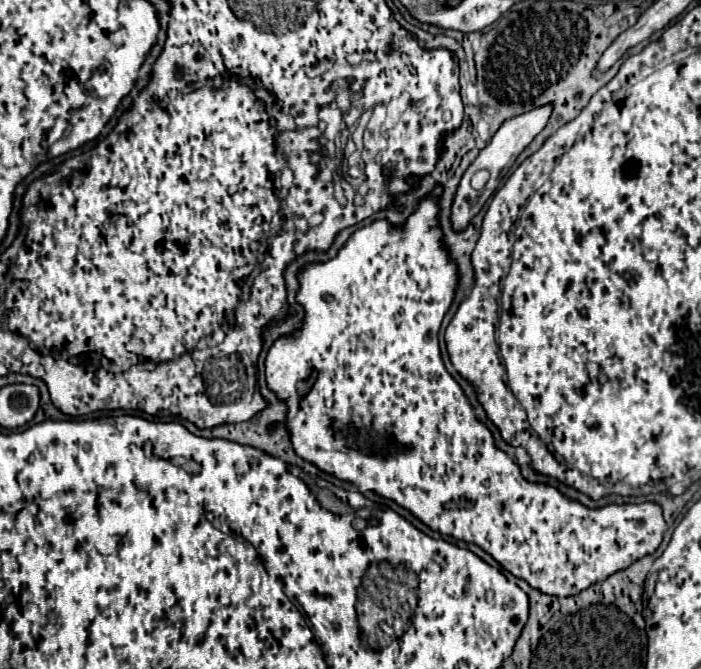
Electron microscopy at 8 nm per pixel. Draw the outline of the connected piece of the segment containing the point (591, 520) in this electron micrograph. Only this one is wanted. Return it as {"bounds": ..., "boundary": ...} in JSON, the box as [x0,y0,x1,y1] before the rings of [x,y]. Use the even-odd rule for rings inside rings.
{"bounds":[265,184,667,596],"boundary":[[[435,184],[427,200],[419,200],[415,204],[415,212],[397,228],[393,228],[385,218],[375,220],[369,226],[363,226],[355,230],[347,244],[337,252],[333,260],[327,262],[307,262],[301,272],[297,274],[299,290],[297,290],[297,304],[303,308],[303,320],[301,326],[295,328],[291,334],[279,336],[273,346],[267,352],[265,358],[265,376],[267,386],[275,396],[287,404],[287,426],[291,444],[295,448],[295,454],[319,470],[333,474],[339,480],[353,482],[363,493],[372,491],[387,500],[397,502],[401,508],[409,510],[415,518],[419,518],[423,524],[427,524],[431,530],[441,532],[445,536],[453,536],[455,540],[473,542],[479,548],[483,548],[487,554],[491,554],[507,572],[513,576],[525,580],[533,588],[541,590],[543,594],[553,596],[573,596],[581,590],[589,588],[591,584],[605,580],[617,570],[627,568],[641,556],[647,556],[657,550],[657,546],[663,540],[663,532],[667,530],[667,522],[663,518],[663,508],[657,502],[643,502],[643,504],[607,504],[601,508],[587,508],[579,504],[577,500],[567,498],[561,494],[555,486],[549,486],[545,482],[529,482],[523,478],[519,464],[503,450],[497,448],[495,438],[491,430],[477,418],[475,408],[469,404],[463,388],[457,384],[457,380],[447,372],[441,352],[439,352],[439,328],[443,322],[443,316],[451,308],[457,288],[459,288],[459,270],[455,260],[451,258],[449,250],[443,244],[443,230],[439,224],[439,212],[441,212],[441,194],[443,186]]]}

